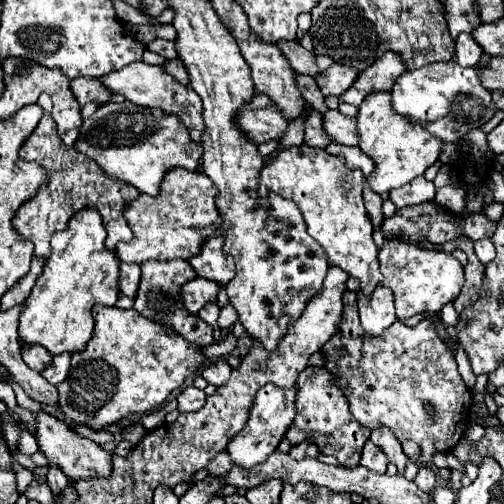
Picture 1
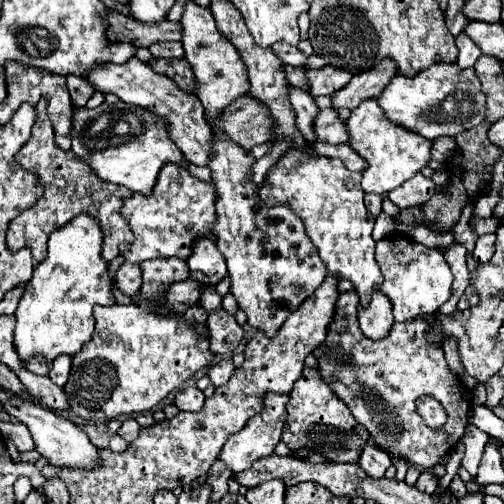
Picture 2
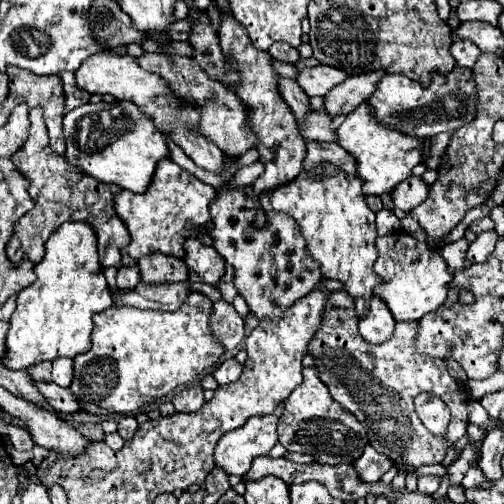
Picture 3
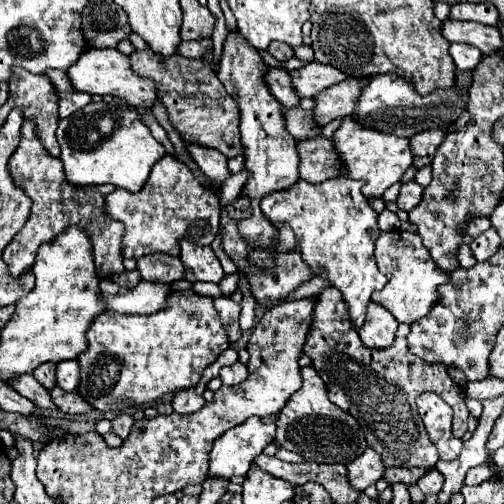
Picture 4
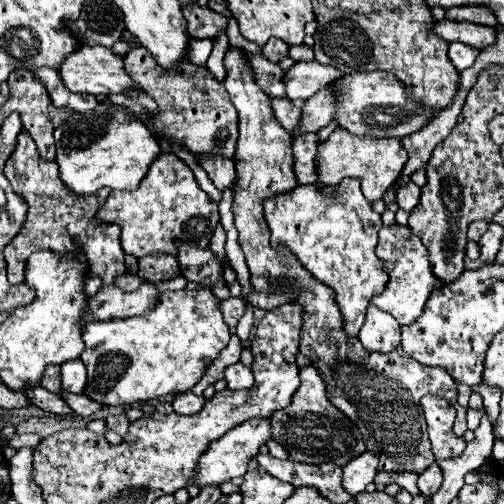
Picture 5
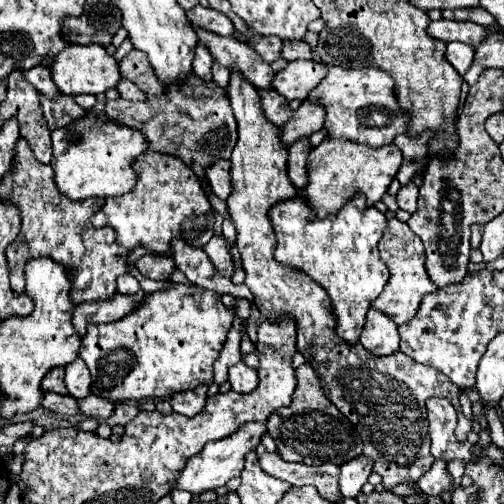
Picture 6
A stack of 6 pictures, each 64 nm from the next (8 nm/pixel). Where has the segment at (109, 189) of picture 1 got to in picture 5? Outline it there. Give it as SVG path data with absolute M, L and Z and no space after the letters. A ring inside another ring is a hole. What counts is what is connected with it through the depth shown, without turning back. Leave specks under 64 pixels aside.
M22 130L18 134L18 144L10 160L6 162L6 178L10 180L16 194L20 194L28 202L28 218L22 226L22 230L14 236L14 240L4 248L4 260L8 264L8 280L10 284L22 284L24 282L24 264L26 256L34 254L36 250L50 248L54 252L66 254L76 252L74 240L82 246L90 274L86 276L86 294L94 296L98 288L102 286L102 280L106 284L114 284L114 278L126 272L124 266L124 252L120 246L120 226L118 224L104 224L96 218L96 212L100 208L98 196L72 196L68 188L64 188L56 162L44 160L36 148L36 142L32 136Z

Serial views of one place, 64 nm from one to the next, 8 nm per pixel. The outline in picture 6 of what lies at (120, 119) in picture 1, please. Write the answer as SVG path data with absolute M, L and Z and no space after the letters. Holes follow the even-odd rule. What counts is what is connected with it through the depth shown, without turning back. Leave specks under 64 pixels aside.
M88 112L86 116L76 118L72 124L54 130L52 144L54 180L58 190L70 200L84 200L94 196L106 198L130 192L136 184L136 172L132 170L132 164L148 150L148 142L140 130L114 122L104 112Z

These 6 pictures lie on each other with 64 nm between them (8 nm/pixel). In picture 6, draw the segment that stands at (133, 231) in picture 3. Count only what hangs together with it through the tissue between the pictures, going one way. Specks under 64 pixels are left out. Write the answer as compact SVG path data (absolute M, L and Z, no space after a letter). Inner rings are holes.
M146 152L136 160L134 168L138 172L134 190L106 198L102 210L92 216L92 224L96 228L100 222L112 226L118 244L126 250L142 246L150 254L170 254L172 238L182 238L190 246L206 246L214 236L214 208L204 196L202 182L192 176L192 168L188 168L180 158L160 152Z

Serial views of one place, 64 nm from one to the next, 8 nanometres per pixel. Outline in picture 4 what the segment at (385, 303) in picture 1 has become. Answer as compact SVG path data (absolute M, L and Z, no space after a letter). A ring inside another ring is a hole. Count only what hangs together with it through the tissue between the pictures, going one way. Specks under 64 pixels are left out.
M370 302L364 326L358 330L364 346L368 348L388 348L394 342L398 322L396 318L380 304Z

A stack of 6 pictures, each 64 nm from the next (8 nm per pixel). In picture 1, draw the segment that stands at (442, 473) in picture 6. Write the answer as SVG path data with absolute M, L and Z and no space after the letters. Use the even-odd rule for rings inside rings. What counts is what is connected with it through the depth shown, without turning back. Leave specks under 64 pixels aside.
M422 466L422 468L418 470L414 482L416 482L416 486L418 486L420 490L424 490L424 492L432 492L432 490L434 490L434 484L436 484L436 474L434 474L430 468Z

